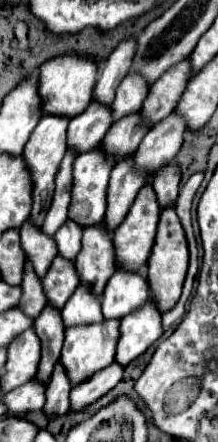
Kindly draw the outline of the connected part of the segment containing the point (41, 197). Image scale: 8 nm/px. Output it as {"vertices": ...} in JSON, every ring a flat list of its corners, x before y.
{"vertices":[[45,115,41,117,39,125,35,127,35,131,31,133,25,151,23,151,23,159,33,175,33,211,31,211,31,219,41,225,45,219,45,211,49,209,49,203,53,199,53,191,55,191,55,175,57,175,57,167,65,155,65,127,69,127,69,117,57,117,57,115]]}

